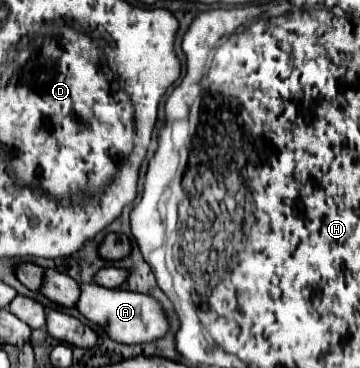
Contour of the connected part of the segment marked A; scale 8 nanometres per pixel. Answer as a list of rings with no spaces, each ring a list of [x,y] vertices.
[[[81,284],[81,294],[75,308],[93,324],[101,326],[107,336],[121,344],[141,344],[161,338],[167,332],[167,318],[159,302],[147,294],[137,294],[119,288],[103,288],[97,284]]]

